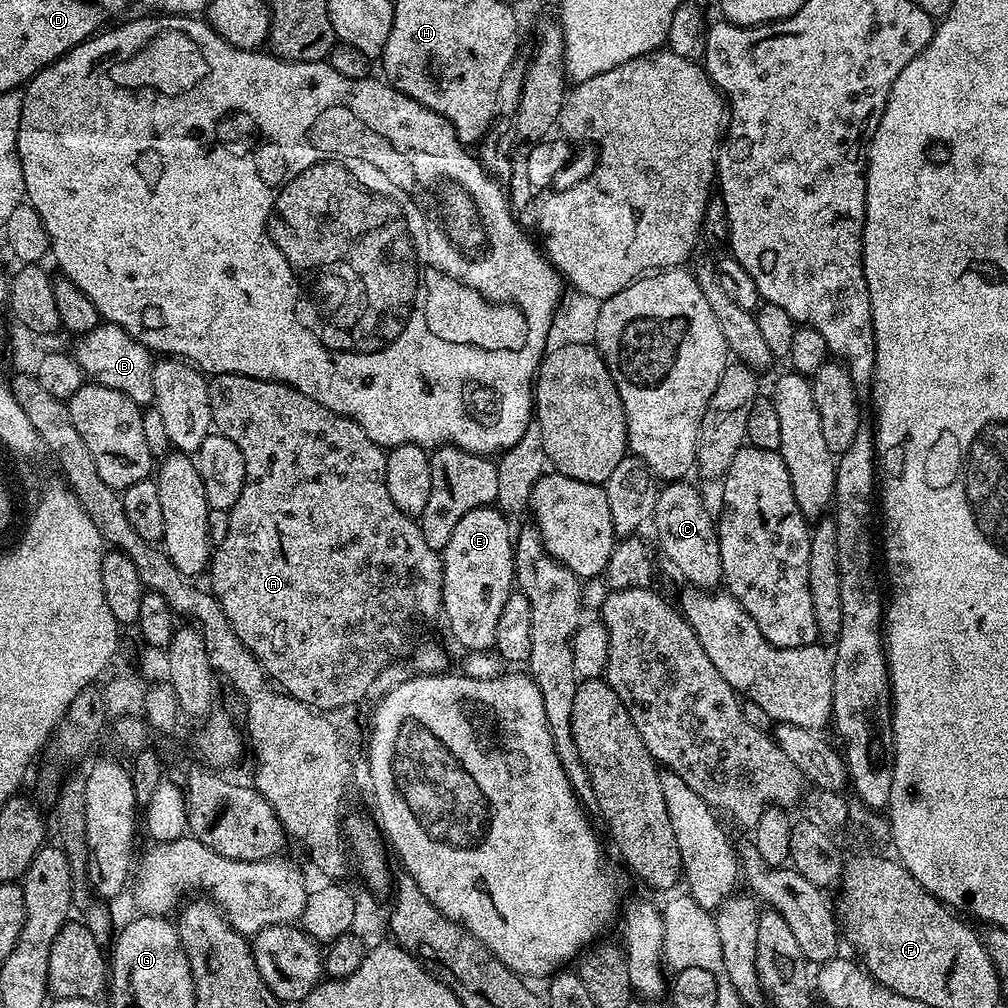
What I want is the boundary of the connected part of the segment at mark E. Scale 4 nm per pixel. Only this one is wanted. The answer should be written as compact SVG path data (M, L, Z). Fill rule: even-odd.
M489 506L470 510L470 514L465 514L458 521L458 526L454 526L454 534L450 534L450 542L446 542L442 553L442 616L443 619L448 619L448 628L452 631L453 638L461 644L461 649L469 652L486 652L495 645L498 617L502 615L502 606L506 606L506 598L510 598L514 591L514 532L513 529L508 529L508 520L498 509L499 507Z

